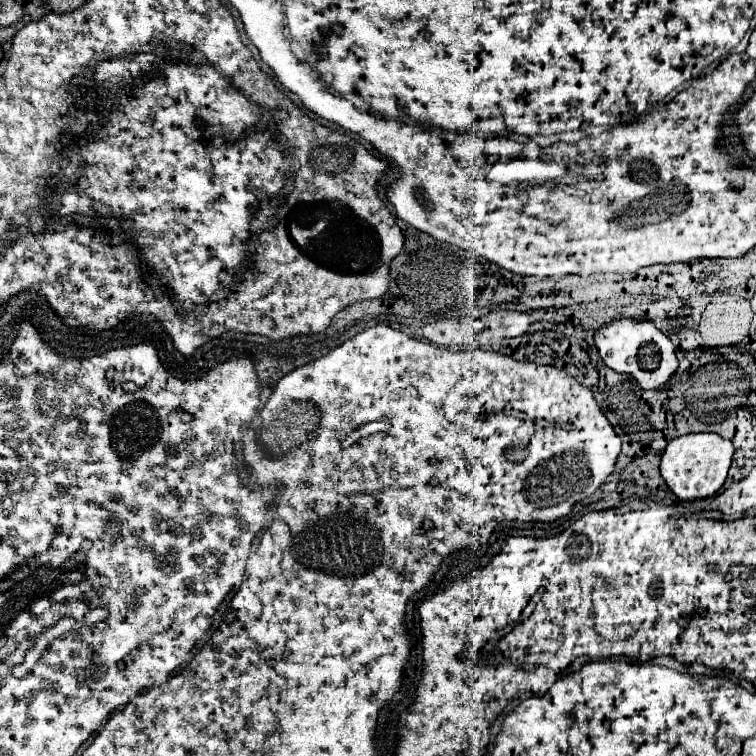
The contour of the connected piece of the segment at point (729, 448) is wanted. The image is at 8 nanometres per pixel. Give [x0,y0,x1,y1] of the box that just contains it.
[660,432,734,500]

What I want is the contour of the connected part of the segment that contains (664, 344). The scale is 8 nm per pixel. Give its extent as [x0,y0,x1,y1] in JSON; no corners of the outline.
[594,318,678,390]

